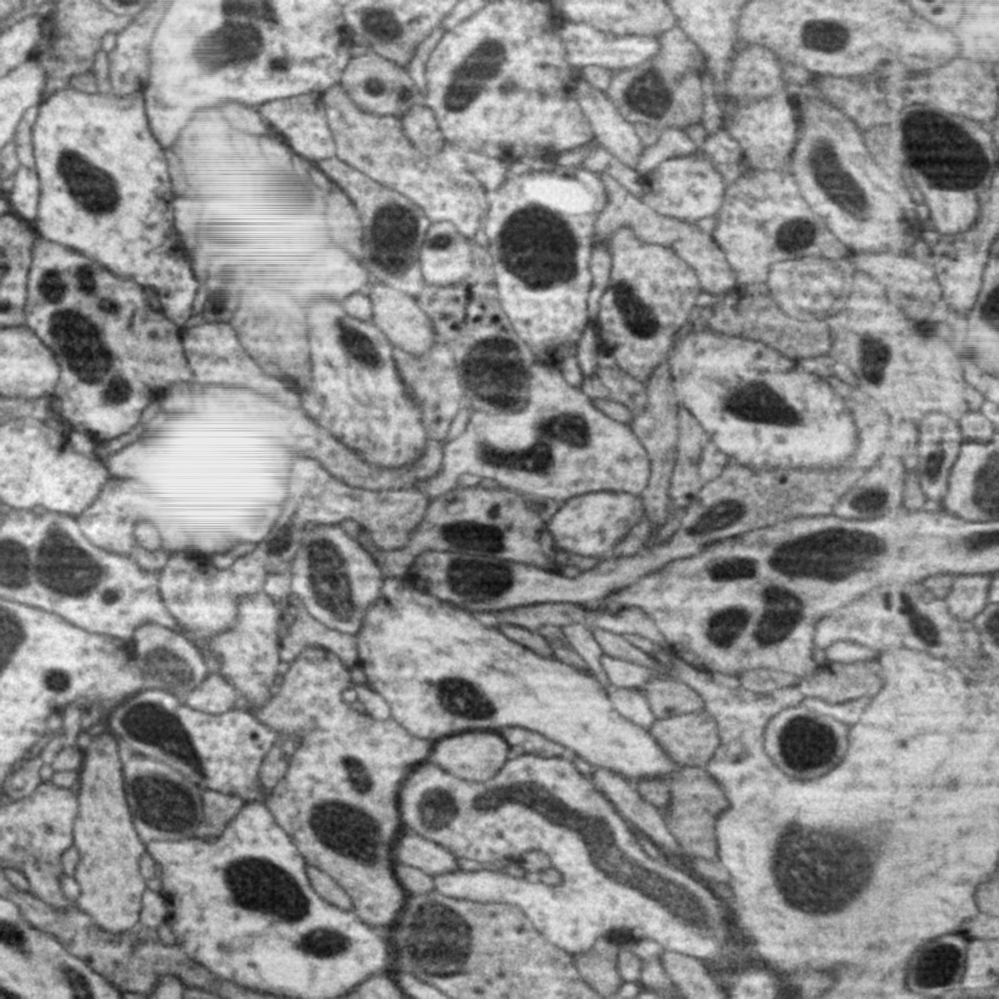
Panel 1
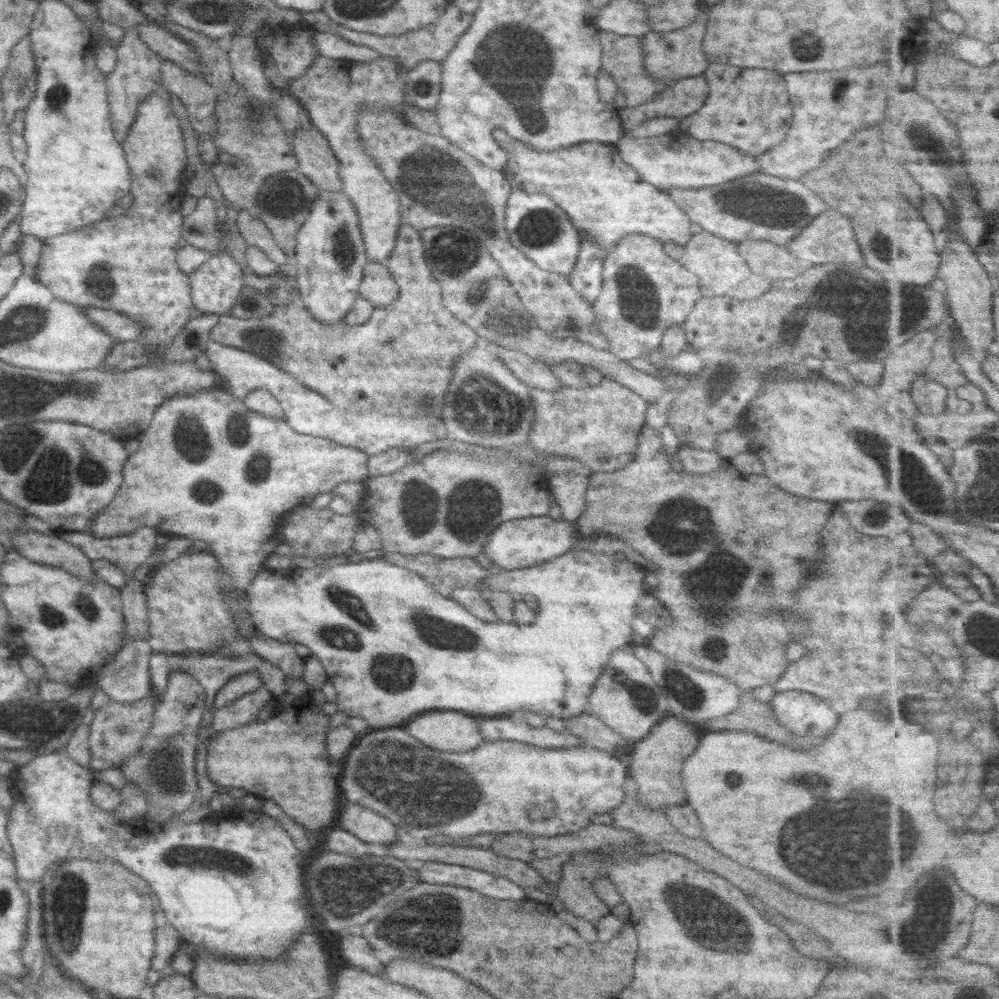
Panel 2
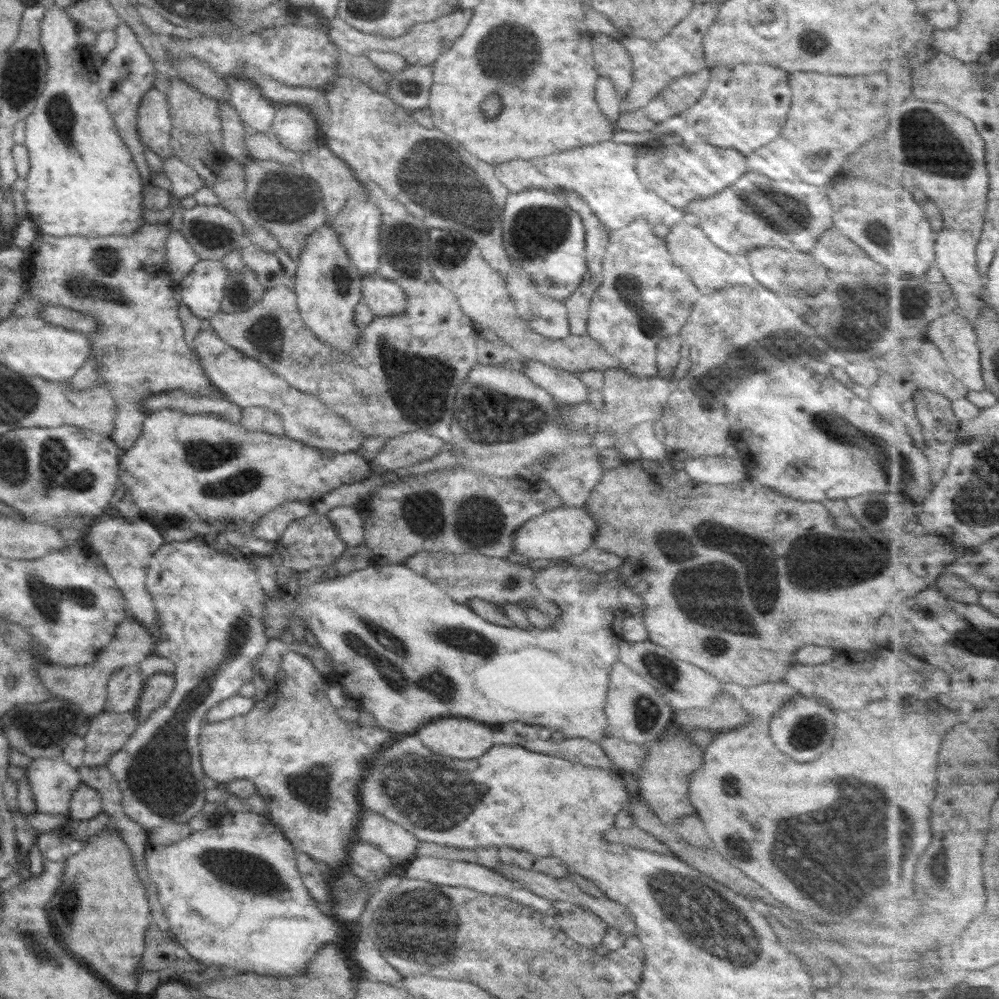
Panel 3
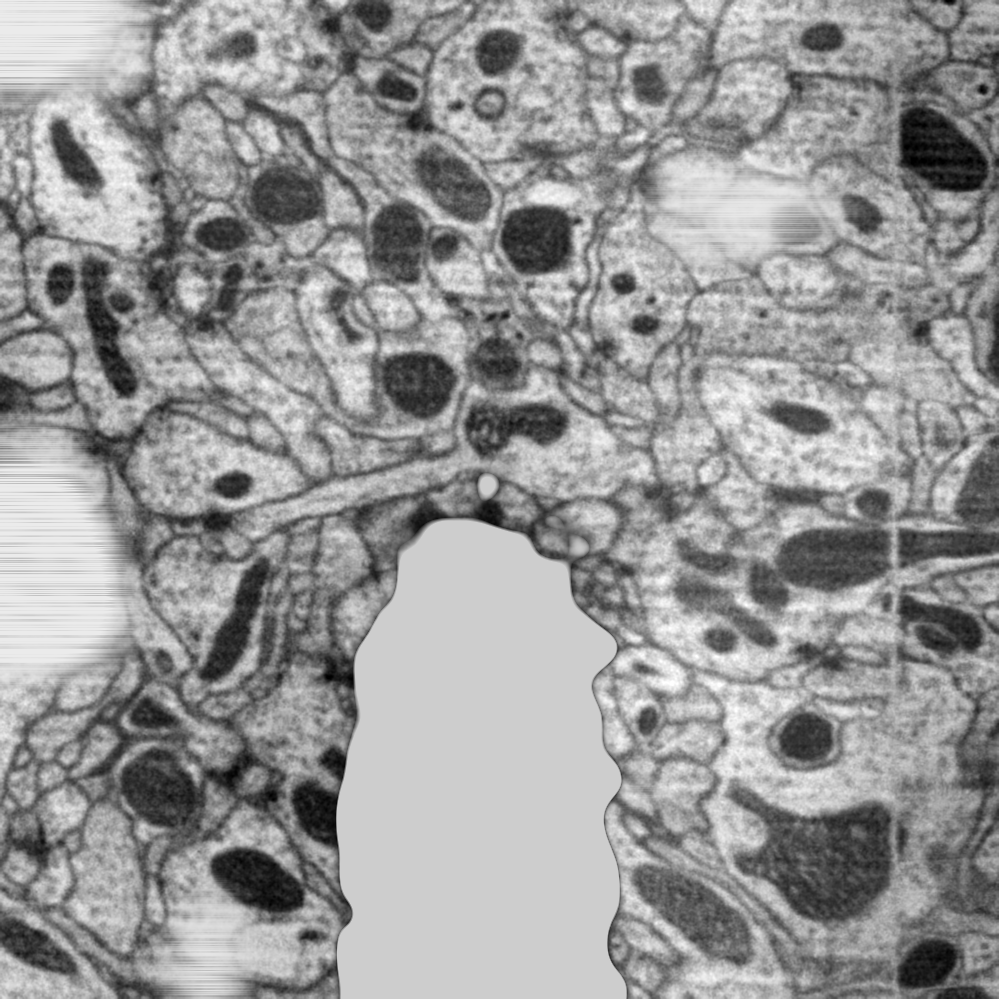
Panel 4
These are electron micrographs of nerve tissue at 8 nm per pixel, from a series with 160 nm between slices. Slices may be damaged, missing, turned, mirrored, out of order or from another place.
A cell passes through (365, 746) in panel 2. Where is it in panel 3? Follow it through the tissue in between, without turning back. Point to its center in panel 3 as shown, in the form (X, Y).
(512, 798)

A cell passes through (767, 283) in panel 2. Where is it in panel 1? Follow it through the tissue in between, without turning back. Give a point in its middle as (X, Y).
(696, 248)

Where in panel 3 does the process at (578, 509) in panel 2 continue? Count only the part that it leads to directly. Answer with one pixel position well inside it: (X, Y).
(506, 424)

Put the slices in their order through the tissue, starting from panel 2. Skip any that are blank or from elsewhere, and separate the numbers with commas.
2, 3, 4, 1

